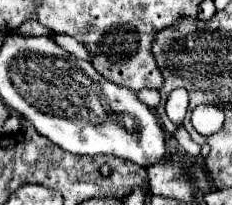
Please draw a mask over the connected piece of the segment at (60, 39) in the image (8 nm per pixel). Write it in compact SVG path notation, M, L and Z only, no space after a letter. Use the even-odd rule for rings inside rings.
M53 35L53 41L59 43L59 47L63 47L67 53L77 55L79 59L89 61L89 53L87 53L87 49L85 49L83 45L79 45L73 37L67 37L67 35Z

